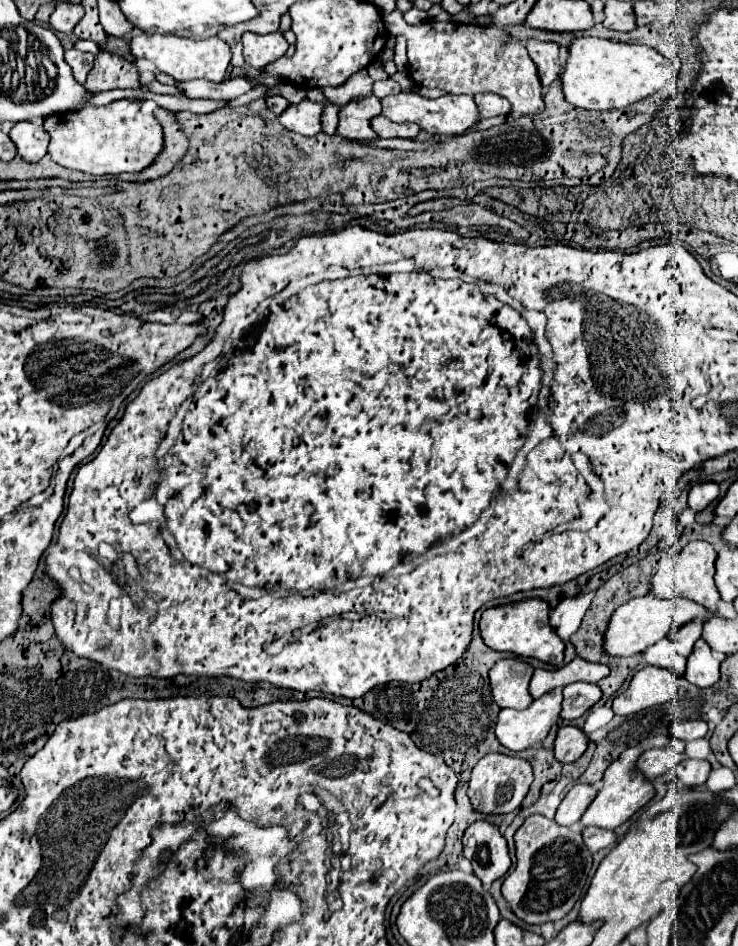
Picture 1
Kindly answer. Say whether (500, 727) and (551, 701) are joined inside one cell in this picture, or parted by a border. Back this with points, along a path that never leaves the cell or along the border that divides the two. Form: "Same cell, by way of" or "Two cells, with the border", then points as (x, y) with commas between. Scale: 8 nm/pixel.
Same cell, by way of (544, 719)

